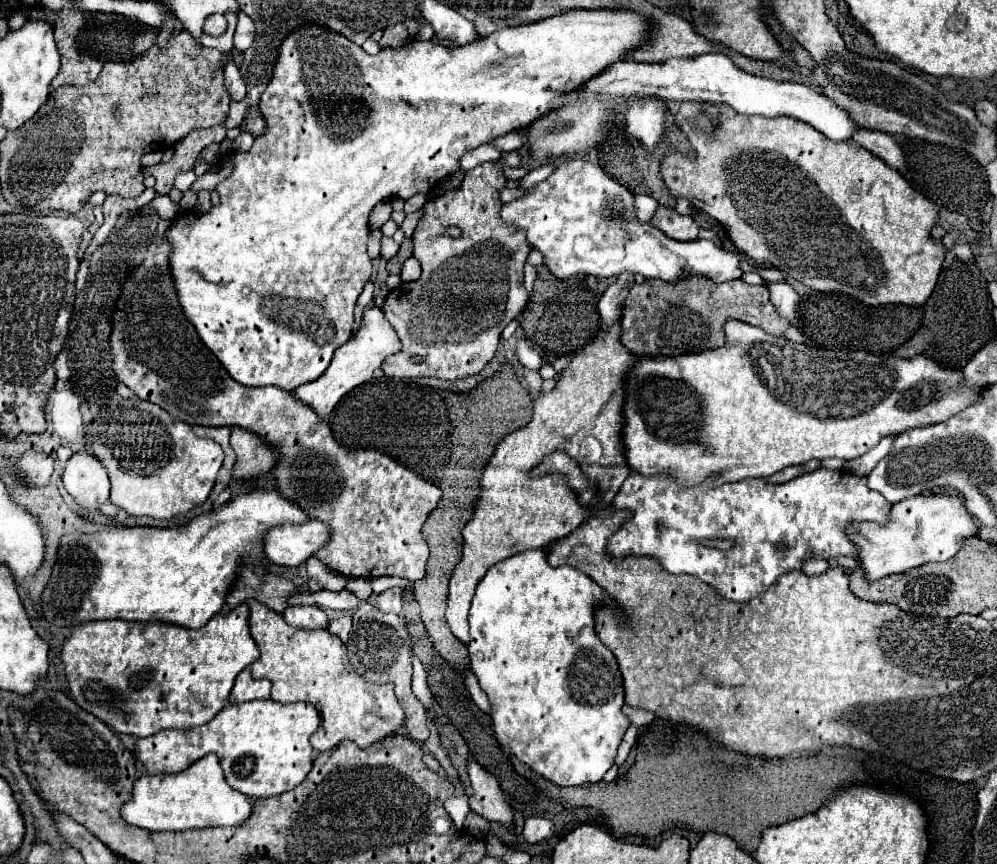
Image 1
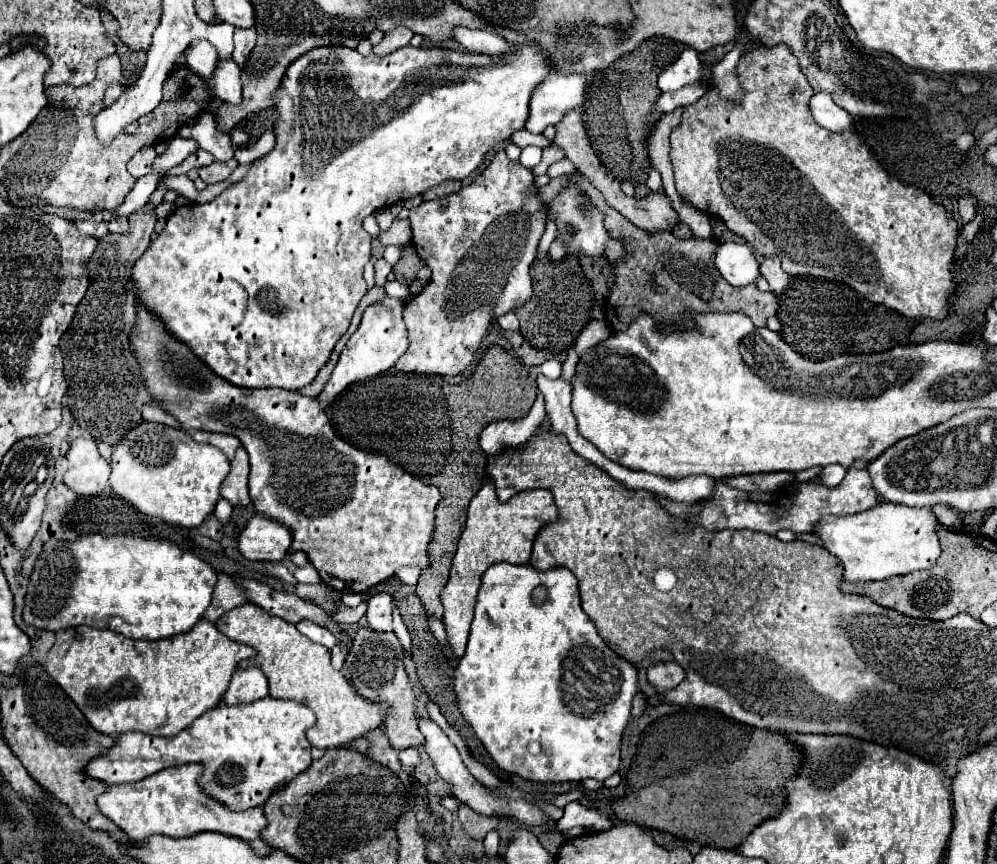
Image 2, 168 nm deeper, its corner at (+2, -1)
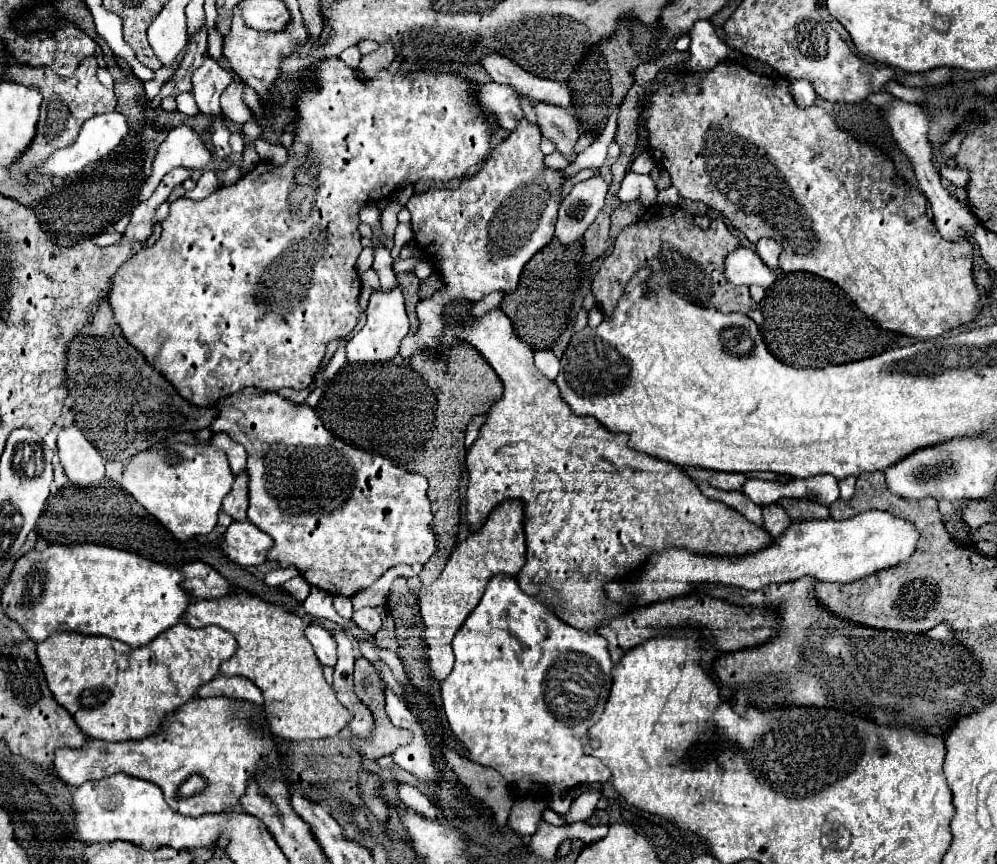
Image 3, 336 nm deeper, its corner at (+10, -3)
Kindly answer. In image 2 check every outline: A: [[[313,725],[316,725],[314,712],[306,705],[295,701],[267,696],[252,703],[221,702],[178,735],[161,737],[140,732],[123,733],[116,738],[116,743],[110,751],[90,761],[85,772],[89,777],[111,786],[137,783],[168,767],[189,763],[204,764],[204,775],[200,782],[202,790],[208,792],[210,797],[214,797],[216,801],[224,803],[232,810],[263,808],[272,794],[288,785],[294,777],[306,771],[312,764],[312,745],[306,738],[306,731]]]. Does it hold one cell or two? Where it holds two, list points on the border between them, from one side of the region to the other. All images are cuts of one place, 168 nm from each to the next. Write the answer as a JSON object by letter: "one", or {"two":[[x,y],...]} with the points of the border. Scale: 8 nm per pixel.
{"A":"one"}

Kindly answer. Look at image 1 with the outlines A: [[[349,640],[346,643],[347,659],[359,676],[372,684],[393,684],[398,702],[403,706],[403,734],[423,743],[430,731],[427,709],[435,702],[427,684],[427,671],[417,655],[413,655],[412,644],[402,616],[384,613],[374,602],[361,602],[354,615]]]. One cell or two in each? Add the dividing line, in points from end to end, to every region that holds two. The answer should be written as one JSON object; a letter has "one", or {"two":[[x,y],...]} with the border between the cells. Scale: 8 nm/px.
{"A":{"two":[[412,654],[410,656],[412,667],[411,690],[426,709]]}}

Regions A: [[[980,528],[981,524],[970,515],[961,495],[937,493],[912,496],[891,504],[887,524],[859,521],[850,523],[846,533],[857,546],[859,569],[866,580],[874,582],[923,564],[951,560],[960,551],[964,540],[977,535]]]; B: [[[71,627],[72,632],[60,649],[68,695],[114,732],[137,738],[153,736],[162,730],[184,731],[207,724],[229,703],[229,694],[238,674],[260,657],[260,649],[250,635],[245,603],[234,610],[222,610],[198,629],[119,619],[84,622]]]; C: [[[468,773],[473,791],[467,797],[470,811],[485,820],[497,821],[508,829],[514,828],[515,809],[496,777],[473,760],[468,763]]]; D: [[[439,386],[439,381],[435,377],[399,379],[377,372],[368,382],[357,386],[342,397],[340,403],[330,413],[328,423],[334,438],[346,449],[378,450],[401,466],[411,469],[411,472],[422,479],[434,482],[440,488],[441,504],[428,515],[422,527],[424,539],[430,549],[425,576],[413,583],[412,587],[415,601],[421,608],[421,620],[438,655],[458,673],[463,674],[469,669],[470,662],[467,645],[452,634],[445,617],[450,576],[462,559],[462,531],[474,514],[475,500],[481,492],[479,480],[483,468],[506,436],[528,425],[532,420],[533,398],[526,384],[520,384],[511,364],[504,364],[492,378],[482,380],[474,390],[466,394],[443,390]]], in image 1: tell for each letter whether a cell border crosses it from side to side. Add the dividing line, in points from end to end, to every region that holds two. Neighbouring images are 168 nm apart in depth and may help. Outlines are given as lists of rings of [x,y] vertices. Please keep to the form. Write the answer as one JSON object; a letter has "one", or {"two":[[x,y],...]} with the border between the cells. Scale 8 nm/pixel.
{"A":"one","B":"one","C":"one","D":"one"}

